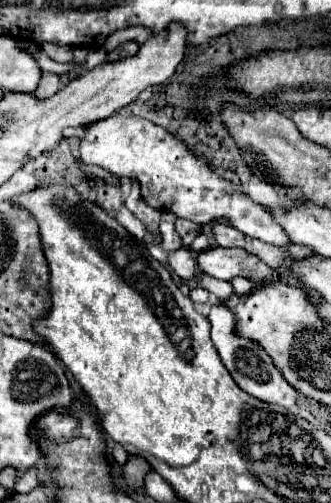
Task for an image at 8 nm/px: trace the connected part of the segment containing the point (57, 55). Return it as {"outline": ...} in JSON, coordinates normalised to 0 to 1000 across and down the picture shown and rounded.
{"outline":[[[130,85],[124,97],[172,125],[208,125],[215,113],[221,113],[221,97],[215,93],[184,93],[184,89],[166,89],[166,85]]]}

